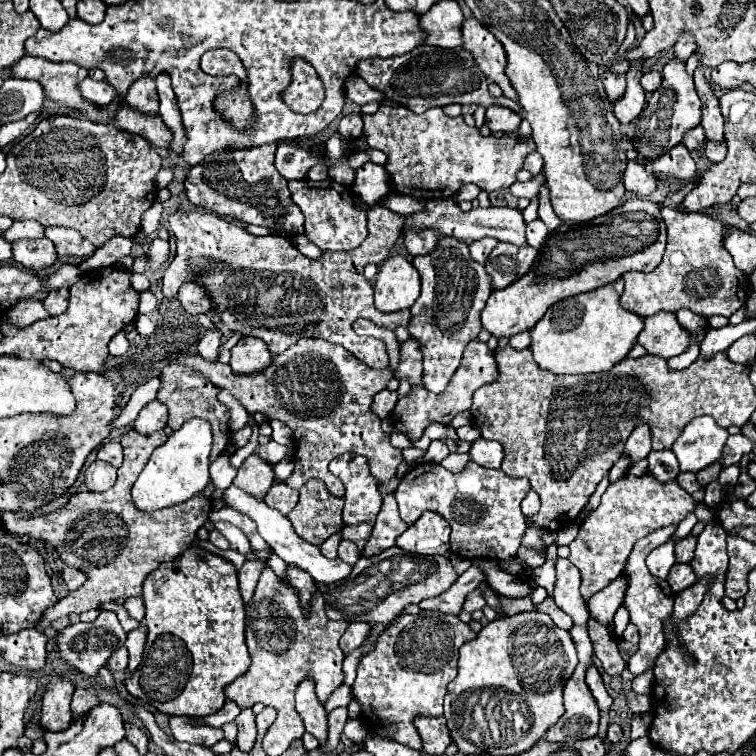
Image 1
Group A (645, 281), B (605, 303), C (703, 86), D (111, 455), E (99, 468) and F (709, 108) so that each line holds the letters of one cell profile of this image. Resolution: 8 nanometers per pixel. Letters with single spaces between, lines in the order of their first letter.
A
B
C F
D
E

